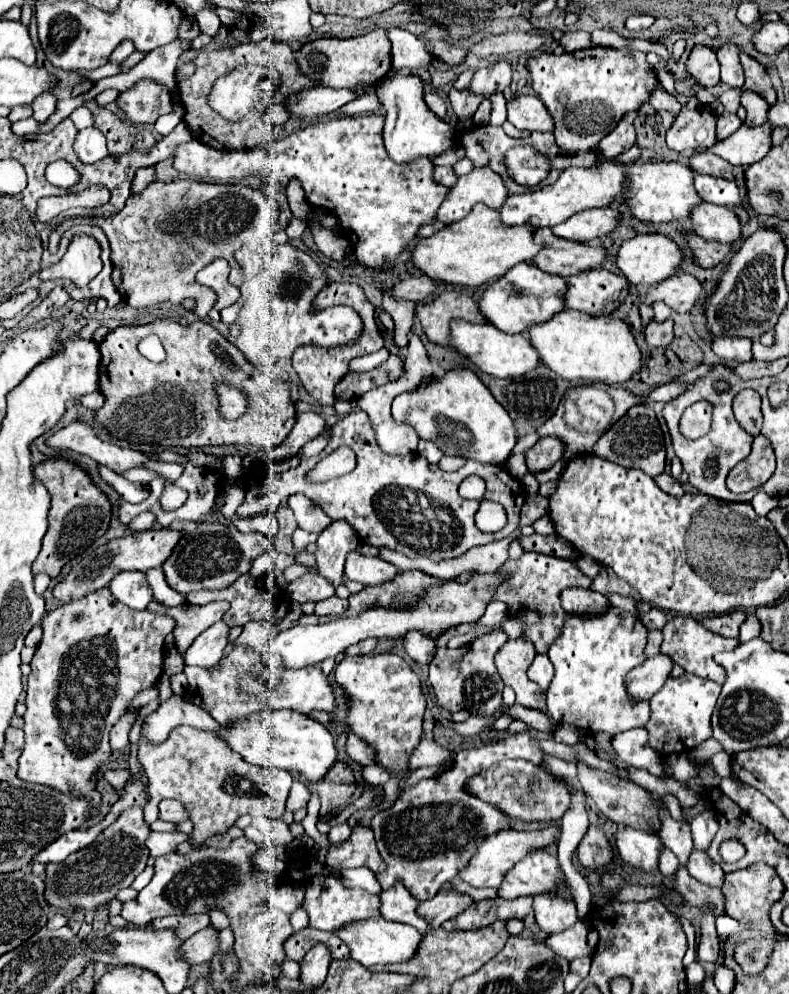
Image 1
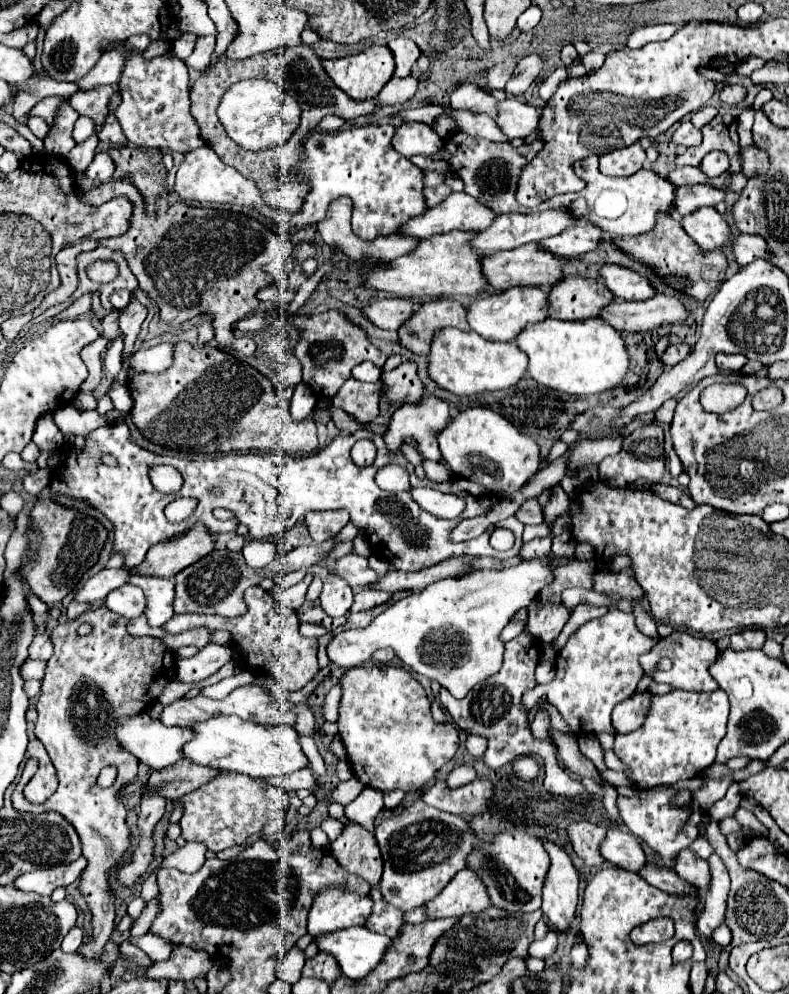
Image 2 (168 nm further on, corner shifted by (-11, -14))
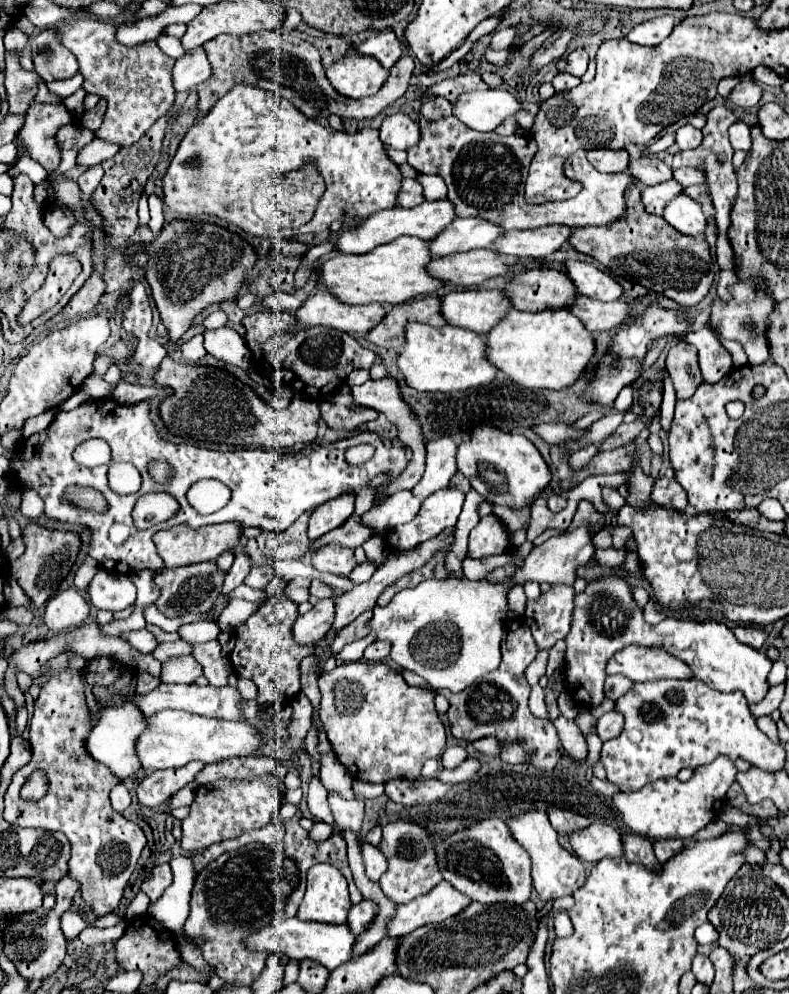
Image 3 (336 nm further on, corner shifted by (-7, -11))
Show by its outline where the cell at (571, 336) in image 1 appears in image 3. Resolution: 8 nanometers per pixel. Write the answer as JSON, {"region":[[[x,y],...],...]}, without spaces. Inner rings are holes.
{"region":[[[511,309],[487,335],[487,359],[525,389],[563,389],[573,385],[595,351],[593,335],[567,309],[527,313]]]}

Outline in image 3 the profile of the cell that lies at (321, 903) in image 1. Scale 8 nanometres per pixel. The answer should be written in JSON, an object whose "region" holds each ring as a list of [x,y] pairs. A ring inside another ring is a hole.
{"region":[[[319,863],[307,871],[307,891],[299,905],[297,917],[319,923],[345,923],[351,909],[347,881],[327,863]]]}

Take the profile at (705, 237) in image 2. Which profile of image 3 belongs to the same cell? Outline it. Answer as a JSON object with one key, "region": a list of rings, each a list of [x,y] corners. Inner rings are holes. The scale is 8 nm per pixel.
{"region":[[[687,195],[673,197],[663,209],[663,219],[679,233],[691,237],[703,237],[703,231],[707,227],[707,219],[701,211],[701,205],[697,205]]]}

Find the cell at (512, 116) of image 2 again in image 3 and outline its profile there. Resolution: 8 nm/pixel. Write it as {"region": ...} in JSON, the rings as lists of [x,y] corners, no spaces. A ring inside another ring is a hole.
{"region":[[[505,89],[465,91],[451,105],[453,115],[475,131],[493,131],[507,115],[521,109],[521,103]]]}

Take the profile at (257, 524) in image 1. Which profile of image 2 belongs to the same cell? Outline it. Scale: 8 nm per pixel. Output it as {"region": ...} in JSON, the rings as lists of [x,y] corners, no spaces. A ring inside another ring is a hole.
{"region":[[[253,539],[245,542],[242,554],[245,556],[247,566],[263,568],[277,556],[277,550],[275,550],[275,542],[271,542],[271,540]]]}

